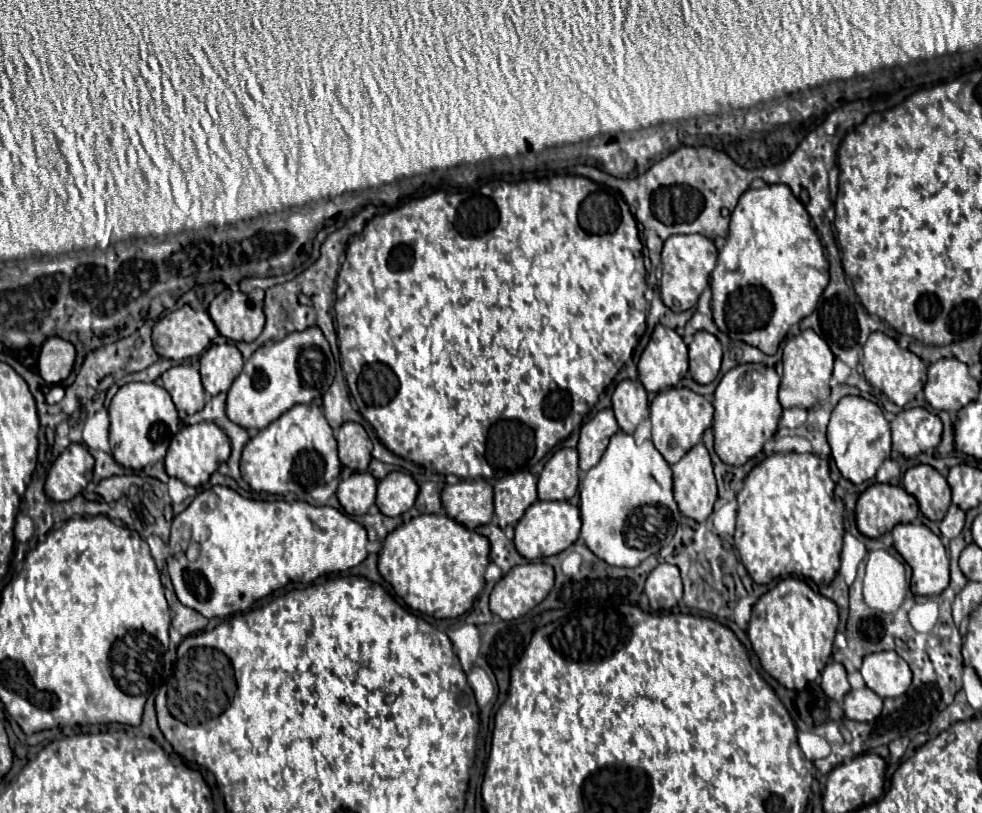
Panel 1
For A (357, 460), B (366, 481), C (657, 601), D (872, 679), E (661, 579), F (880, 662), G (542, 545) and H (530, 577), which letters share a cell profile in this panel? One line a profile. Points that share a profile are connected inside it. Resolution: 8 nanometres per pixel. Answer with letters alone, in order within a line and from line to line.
A
B
C E
D F
G
H

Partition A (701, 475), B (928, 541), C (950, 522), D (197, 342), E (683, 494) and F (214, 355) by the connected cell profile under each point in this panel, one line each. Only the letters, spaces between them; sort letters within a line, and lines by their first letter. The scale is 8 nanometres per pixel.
A E
B
C
D
F

